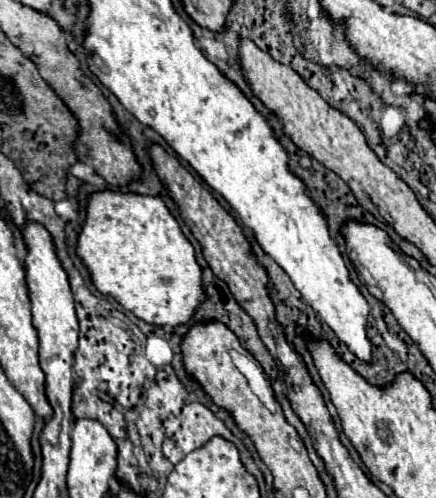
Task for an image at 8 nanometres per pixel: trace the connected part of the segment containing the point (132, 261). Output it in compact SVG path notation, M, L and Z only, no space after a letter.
M109 189L91 193L87 197L87 215L77 237L77 255L89 271L97 291L113 297L117 303L123 305L123 309L131 311L135 317L151 325L175 327L179 323L185 323L191 319L197 305L201 305L205 299L205 289L201 283L203 275L201 267L195 261L195 249L181 233L179 223L159 197L119 193Z

